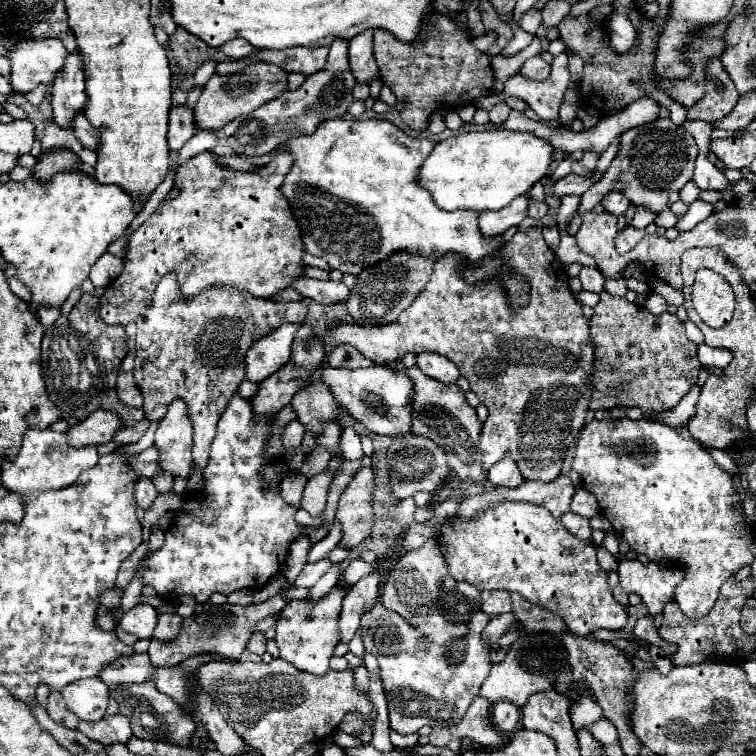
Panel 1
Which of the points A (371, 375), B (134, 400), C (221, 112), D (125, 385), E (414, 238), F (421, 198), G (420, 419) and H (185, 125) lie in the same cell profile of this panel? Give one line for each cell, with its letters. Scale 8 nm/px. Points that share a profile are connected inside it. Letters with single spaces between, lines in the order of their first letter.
A
B D
C
E F
G
H

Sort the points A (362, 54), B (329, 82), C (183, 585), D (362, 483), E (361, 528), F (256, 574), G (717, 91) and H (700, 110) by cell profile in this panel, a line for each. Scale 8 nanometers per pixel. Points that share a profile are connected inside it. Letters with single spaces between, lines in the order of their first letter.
A
B
C F
D E
G H

